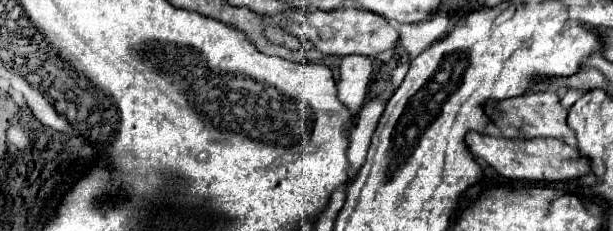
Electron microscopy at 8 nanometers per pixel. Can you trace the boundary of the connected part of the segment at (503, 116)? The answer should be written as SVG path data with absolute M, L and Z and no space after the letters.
M529 92L511 100L489 102L485 110L505 138L575 138L567 126L567 110L555 92Z

